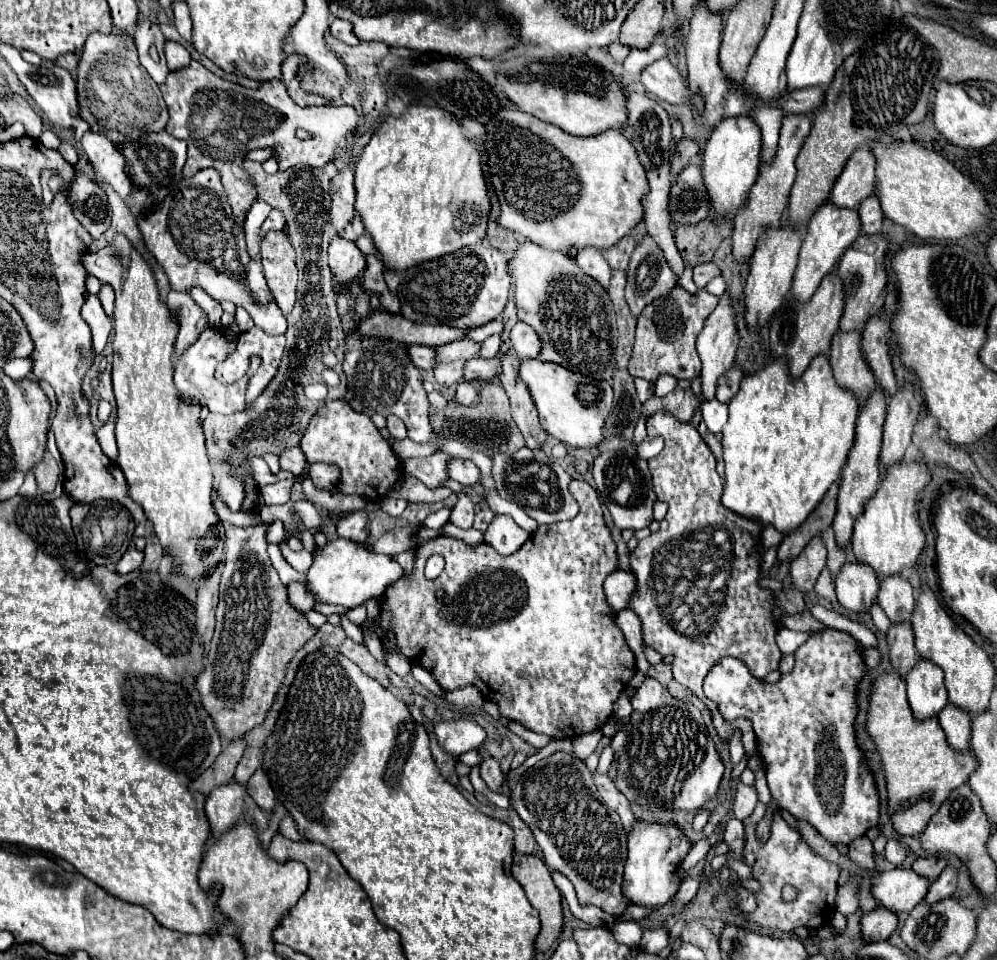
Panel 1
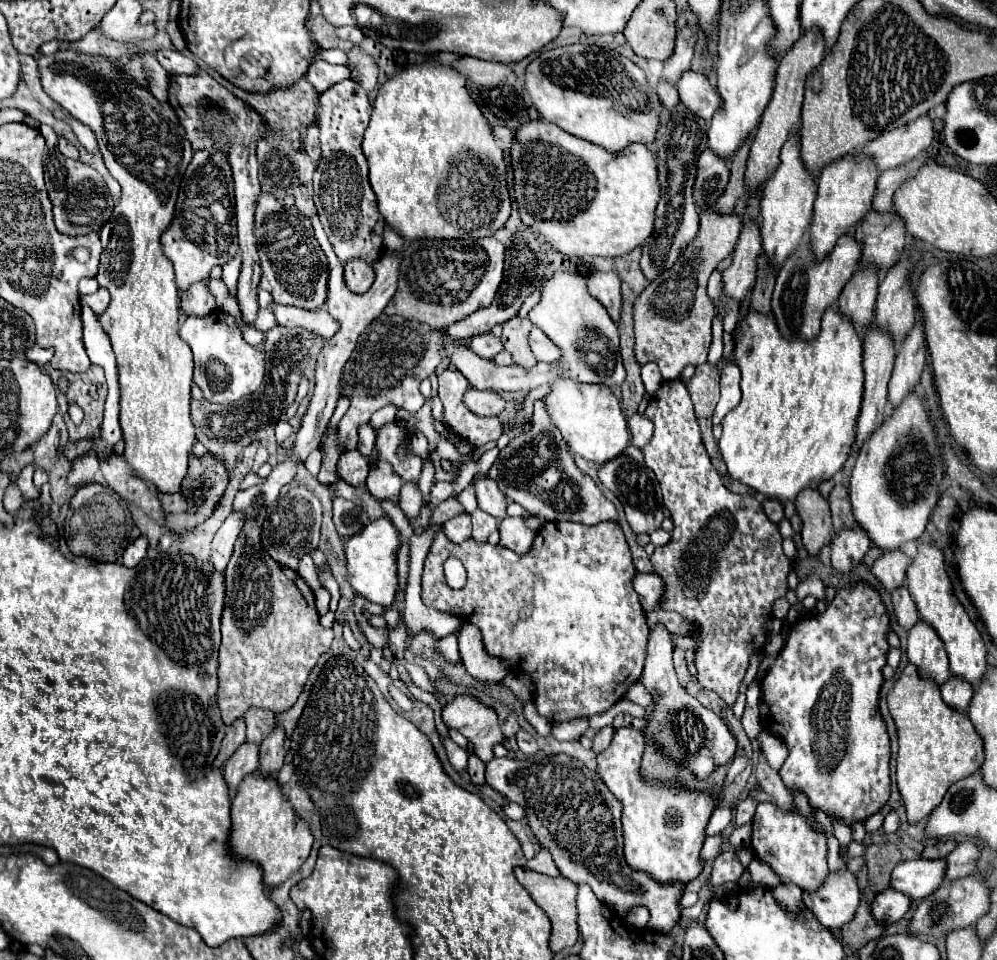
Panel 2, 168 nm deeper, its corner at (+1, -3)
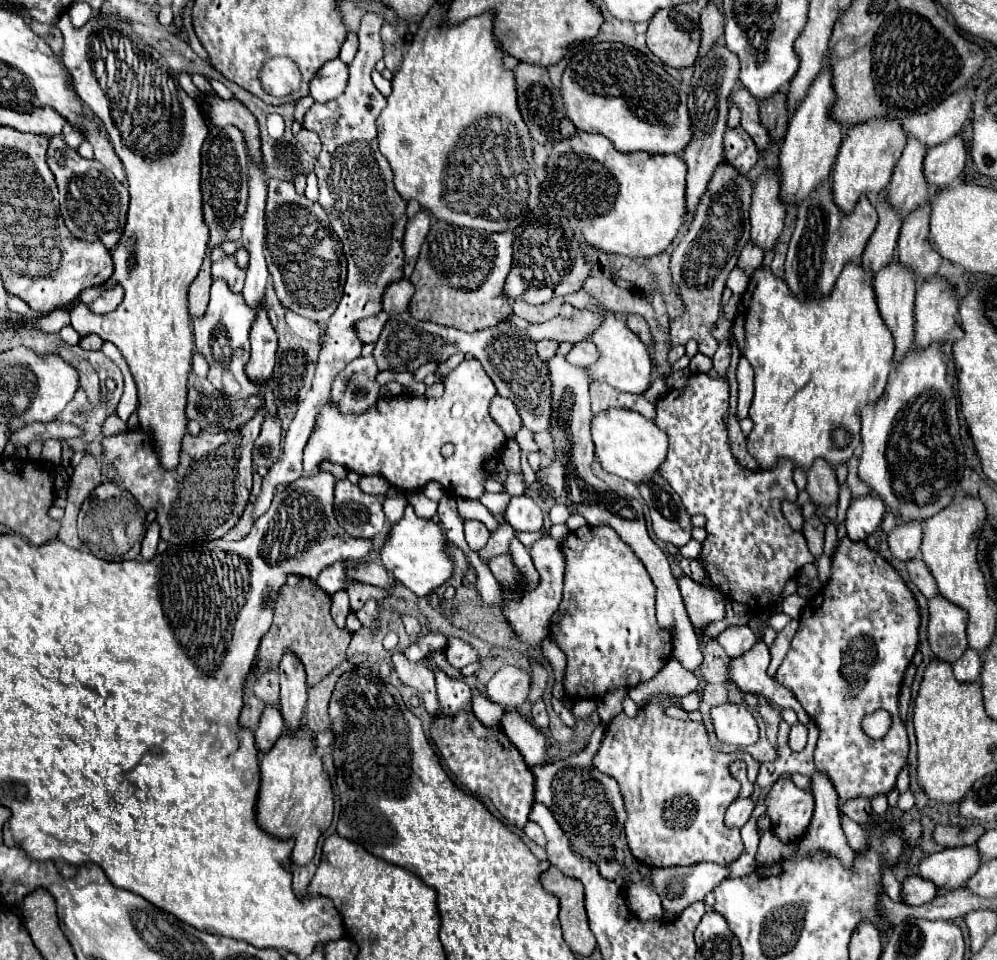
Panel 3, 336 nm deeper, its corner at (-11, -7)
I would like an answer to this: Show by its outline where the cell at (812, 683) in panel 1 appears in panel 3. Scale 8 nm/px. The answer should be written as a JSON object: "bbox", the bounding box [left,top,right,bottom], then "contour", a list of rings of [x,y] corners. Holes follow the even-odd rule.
{"bbox":[776,536,918,800],"contour":[[[844,536],[832,556],[830,580],[802,608],[798,632],[792,638],[790,650],[776,672],[776,680],[794,692],[808,716],[820,726],[814,764],[818,770],[826,772],[832,778],[840,800],[888,794],[896,786],[900,768],[906,764],[908,736],[906,726],[898,716],[898,696],[904,672],[918,648],[918,628],[918,602],[912,590],[906,586],[904,578],[876,550],[870,550],[866,540],[854,542]],[[880,708],[890,712],[892,724],[884,738],[874,740],[862,732],[860,720]]]}

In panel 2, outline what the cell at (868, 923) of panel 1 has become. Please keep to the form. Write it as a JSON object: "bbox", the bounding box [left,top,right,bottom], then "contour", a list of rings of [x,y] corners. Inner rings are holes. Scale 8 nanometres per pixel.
{"bbox":[870,888,910,928],"contour":[[[888,888],[884,892],[880,892],[874,902],[870,904],[870,910],[872,910],[872,916],[878,924],[882,924],[884,928],[888,928],[892,924],[892,918],[894,922],[902,920],[904,914],[908,912],[910,908],[910,898],[906,898],[904,894]]]}

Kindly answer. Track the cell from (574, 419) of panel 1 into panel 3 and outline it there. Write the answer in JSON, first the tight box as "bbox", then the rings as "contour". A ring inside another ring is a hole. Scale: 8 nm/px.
{"bbox":[592,408,668,484],"contour":[[[610,408],[602,414],[596,414],[592,418],[592,440],[602,468],[634,484],[652,480],[668,452],[668,436],[652,420],[624,408]]]}

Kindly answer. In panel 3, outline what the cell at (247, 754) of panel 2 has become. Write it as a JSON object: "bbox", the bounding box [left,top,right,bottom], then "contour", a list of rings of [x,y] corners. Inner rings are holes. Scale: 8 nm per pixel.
{"bbox":[256,704,284,752],"contour":[[[266,704],[262,716],[260,716],[260,724],[256,728],[256,744],[260,748],[260,752],[268,750],[268,746],[272,746],[278,736],[284,732],[284,718],[280,714],[280,704]]]}

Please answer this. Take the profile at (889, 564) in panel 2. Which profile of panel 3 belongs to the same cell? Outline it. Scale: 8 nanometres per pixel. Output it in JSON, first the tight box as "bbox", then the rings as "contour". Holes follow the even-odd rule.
{"bbox":[888,522,922,562],"contour":[[[898,522],[888,534],[892,554],[904,562],[920,554],[920,542],[922,542],[920,522]]]}

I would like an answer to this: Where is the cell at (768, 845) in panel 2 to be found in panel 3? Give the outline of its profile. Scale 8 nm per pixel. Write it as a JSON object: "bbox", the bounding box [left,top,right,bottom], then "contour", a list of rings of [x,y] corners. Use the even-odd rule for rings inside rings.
{"bbox":[768,778,814,840],"contour":[[[780,778],[768,794],[772,830],[782,840],[796,840],[810,826],[814,812],[812,792],[798,788],[792,780]]]}

